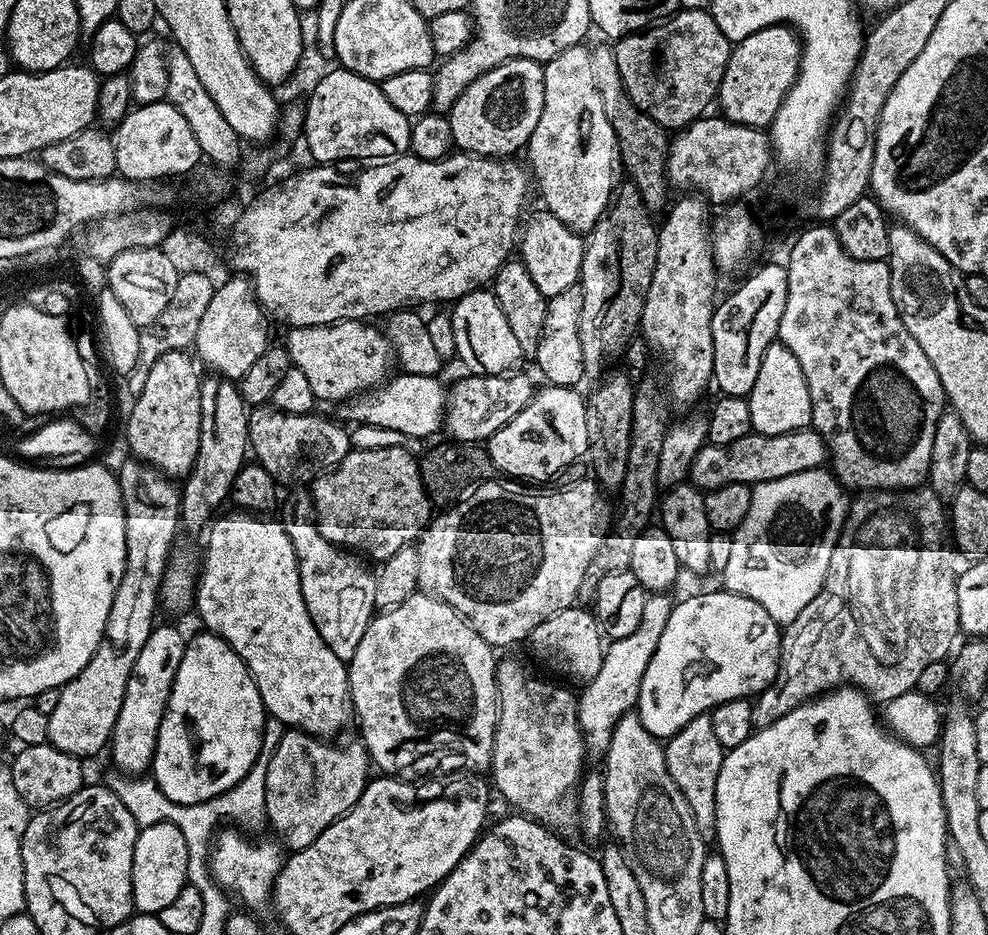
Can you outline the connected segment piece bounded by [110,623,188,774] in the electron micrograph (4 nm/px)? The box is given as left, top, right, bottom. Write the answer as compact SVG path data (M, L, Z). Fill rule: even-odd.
M162 624L153 627L150 638L146 638L134 662L134 670L130 670L130 682L126 682L122 710L118 710L118 722L114 722L110 753L116 763L115 771L120 774L144 774L151 769L158 730L166 714L170 690L174 686L174 674L178 674L178 666L182 666L182 654L188 645L186 636L174 625Z

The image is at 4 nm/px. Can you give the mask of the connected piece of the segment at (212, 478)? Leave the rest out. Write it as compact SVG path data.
M215 374L201 379L200 397L202 398L202 430L198 442L198 458L196 465L182 484L179 523L183 531L185 528L188 532L203 533L213 517L217 515L216 507L223 500L229 499L234 478L246 463L244 455L248 456L250 452L248 436L250 412L239 387L233 381L225 380Z

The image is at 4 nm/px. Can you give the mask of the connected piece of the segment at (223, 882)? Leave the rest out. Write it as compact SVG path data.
M240 830L217 831L210 845L208 857L208 871L212 879L225 893L236 892L237 898L245 904L241 905L248 910L269 907L272 887L286 859L285 849L275 839L272 839L273 841L256 839L260 838L253 838Z

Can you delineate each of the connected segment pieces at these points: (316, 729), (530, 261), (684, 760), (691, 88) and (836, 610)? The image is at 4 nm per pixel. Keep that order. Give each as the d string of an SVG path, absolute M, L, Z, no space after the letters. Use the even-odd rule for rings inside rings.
M260 514L235 515L221 515L213 519L207 529L208 545L204 548L204 556L202 552L194 589L194 612L200 615L207 631L221 636L236 651L238 658L246 662L258 686L264 711L271 719L280 720L289 729L308 732L311 736L336 738L354 720L348 666L338 658L338 654L334 654L334 650L330 650L306 610L292 539L279 519L265 518Z
M539 210L523 221L518 232L518 258L530 272L530 278L546 298L562 294L562 290L577 287L582 270L585 237L566 227L554 214Z
M708 714L694 718L689 724L682 726L682 730L667 737L664 744L664 757L670 770L670 778L674 778L678 790L682 790L682 798L686 798L686 806L690 806L690 814L694 814L698 834L705 842L715 841L716 838L718 770L722 770L725 751L714 735L712 718Z
M685 8L647 30L633 32L631 36L619 37L615 41L614 51L618 74L622 76L624 88L628 92L628 97L634 102L634 106L641 108L664 129L679 130L701 119L711 109L708 108L711 104L713 107L733 47L733 41L728 40L726 34L722 34L722 30L718 30L718 22L714 22L711 11L702 8Z
M921 486L905 491L901 495L904 497L900 500L900 508L904 513L900 513L895 508L897 496L895 491L880 490L875 494L861 496L864 496L861 500L855 501L853 499L851 501L848 518L845 520L844 528L841 530L838 542L834 546L834 554L830 554L830 566L826 570L826 582L822 586L822 590L814 598L814 602L810 602L810 606L806 606L806 610L802 610L802 614L798 614L798 618L794 618L794 622L783 629L780 638L780 669L776 675L776 681L771 688L767 688L765 692L761 692L759 696L755 697L752 706L752 723L757 729L773 727L778 722L778 718L790 714L800 704L807 704L809 700L822 696L825 692L845 686L860 689L873 702L887 702L898 698L898 694L913 691L922 670L926 670L926 666L930 666L930 662L944 660L953 651L954 645L957 643L956 636L958 637L960 627L958 622L958 594L956 593L955 579L951 575L948 577L948 572L944 569L946 508L945 505L944 508L940 505L943 504L941 497L936 495L931 486ZM915 504L928 504L928 528L922 529L921 532L916 529L916 524L912 521L911 514L908 513Z

